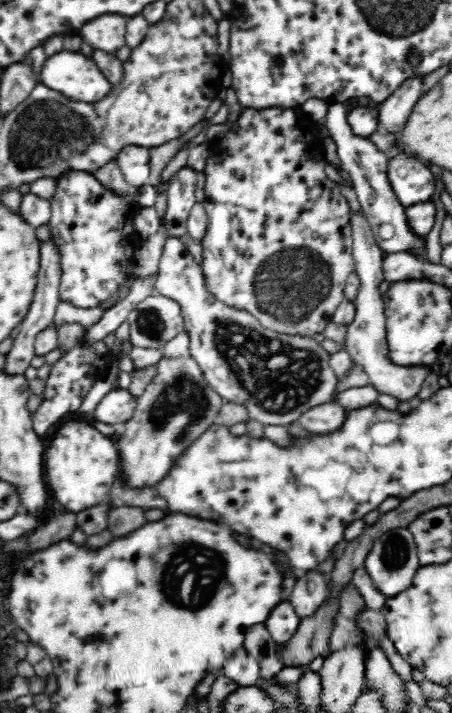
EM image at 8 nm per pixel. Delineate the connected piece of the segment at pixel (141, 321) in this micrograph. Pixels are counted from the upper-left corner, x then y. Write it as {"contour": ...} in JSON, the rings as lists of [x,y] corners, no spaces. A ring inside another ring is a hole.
{"contour":[[[160,294],[147,296],[127,316],[133,346],[162,347],[185,330],[181,306]]]}

